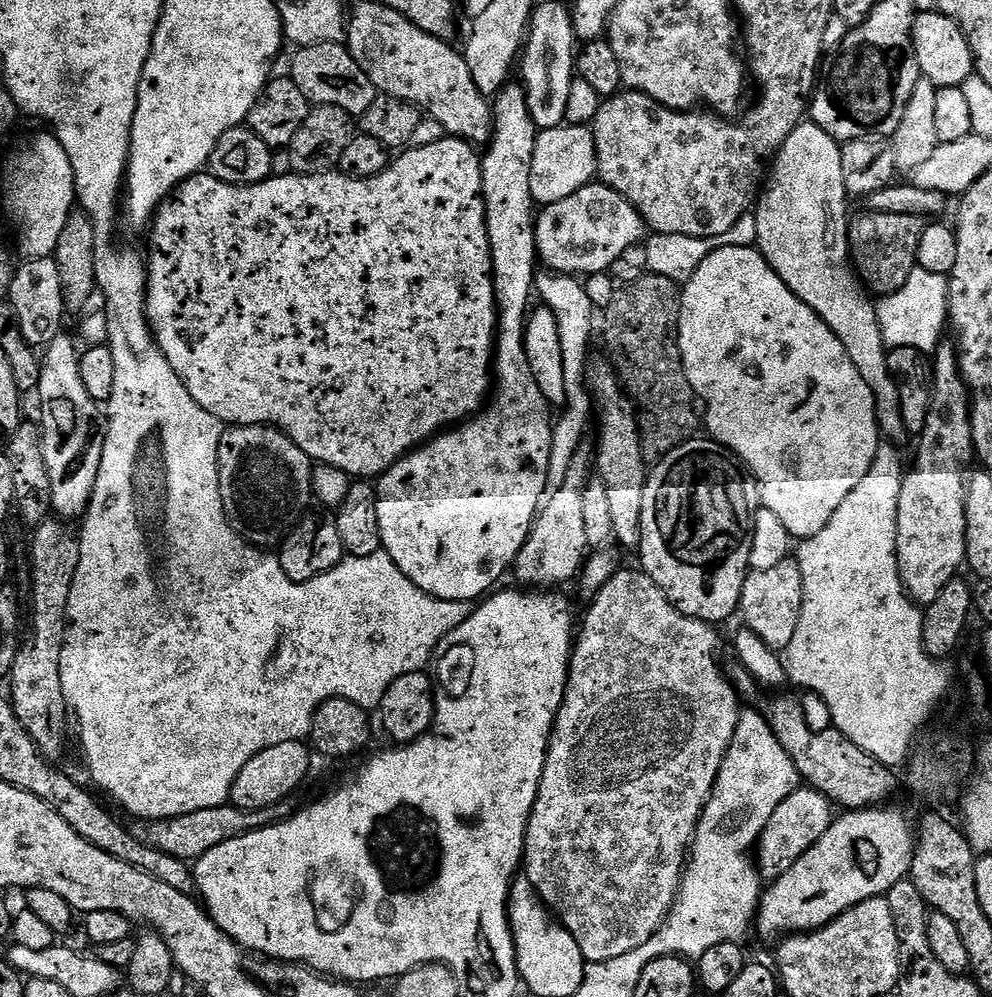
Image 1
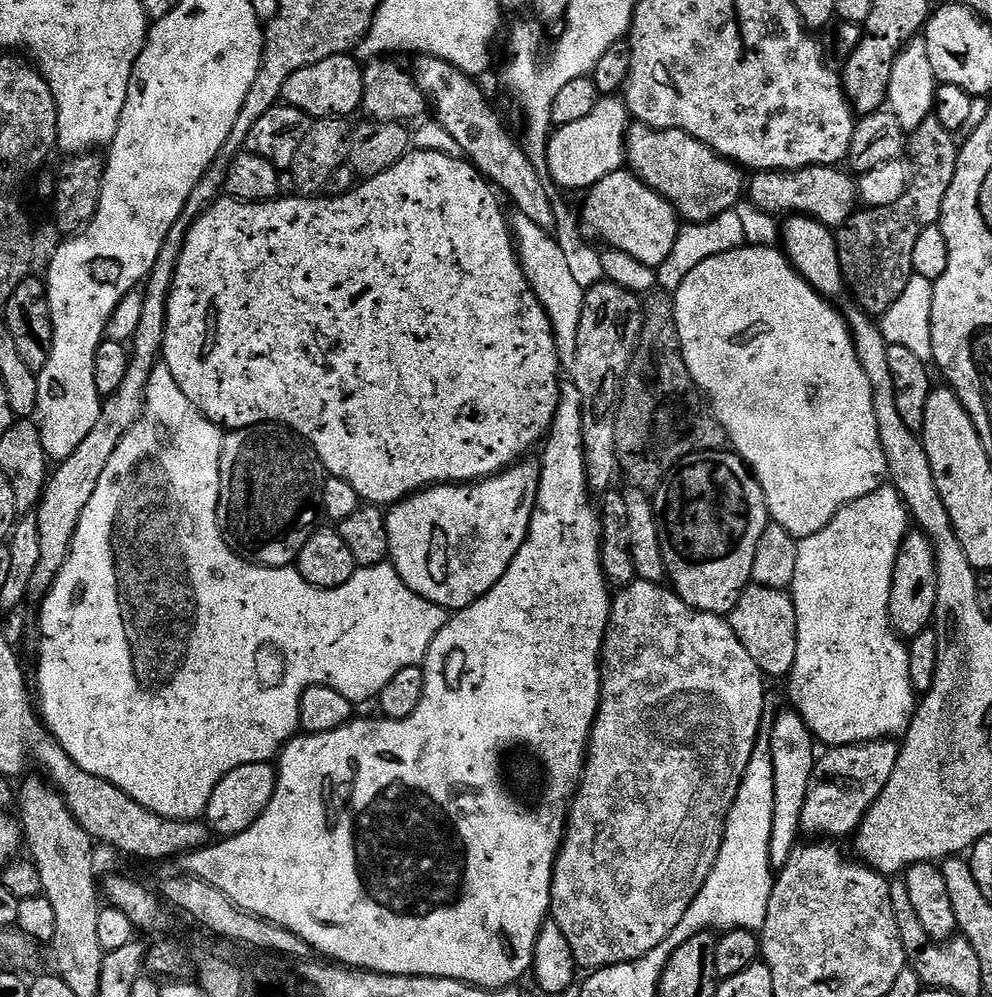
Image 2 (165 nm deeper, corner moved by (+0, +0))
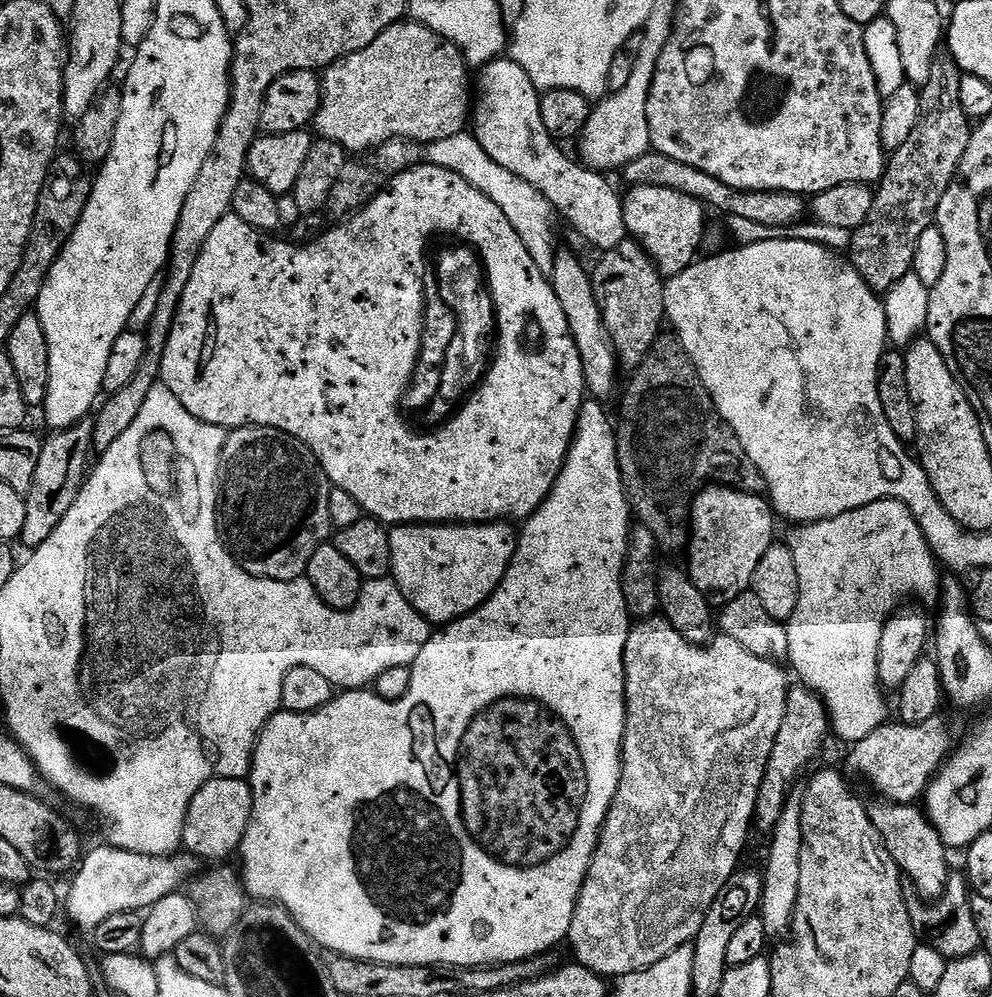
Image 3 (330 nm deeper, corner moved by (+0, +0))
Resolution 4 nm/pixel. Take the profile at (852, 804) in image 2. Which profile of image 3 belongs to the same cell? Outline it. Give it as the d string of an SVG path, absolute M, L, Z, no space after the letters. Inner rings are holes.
M943 715L930 718L930 722L921 724L902 724L899 722L889 722L878 726L874 734L866 734L858 743L851 745L848 756L848 764L852 767L852 772L856 776L861 776L874 791L877 797L883 798L890 804L916 804L928 790L928 785L936 777L937 772L944 766L944 761L948 759L954 748L952 736L948 733L948 724L944 721Z

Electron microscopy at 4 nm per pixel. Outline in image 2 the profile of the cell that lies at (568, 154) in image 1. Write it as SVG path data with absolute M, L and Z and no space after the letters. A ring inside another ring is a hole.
M619 95L606 96L597 102L594 110L579 122L561 124L549 135L546 141L548 152L548 172L553 185L561 184L561 189L593 188L606 174L621 171L626 164L624 139L628 136L630 117L628 107Z

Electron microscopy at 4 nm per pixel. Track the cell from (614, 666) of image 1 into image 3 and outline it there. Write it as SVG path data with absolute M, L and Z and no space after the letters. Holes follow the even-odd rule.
M644 618L629 627L624 651L626 726L622 778L618 794L614 794L614 802L600 831L600 841L594 850L594 858L584 879L578 906L570 922L567 943L572 944L572 952L576 955L573 956L575 963L599 976L619 978L634 974L638 970L646 970L654 966L654 962L662 962L666 954L695 941L698 930L702 930L702 922L706 922L706 914L710 906L714 906L722 886L726 886L728 879L741 867L740 855L748 844L748 831L754 828L759 787L762 786L767 763L770 762L770 754L786 714L790 689L789 673L784 673L780 667L775 660L763 660L758 658L758 654L750 654L746 646L741 646L739 642L734 642L734 638L723 634L717 635L712 643L703 646L686 642L686 638L682 638L682 634L678 634L678 630L674 630L674 626L670 626L663 618Z

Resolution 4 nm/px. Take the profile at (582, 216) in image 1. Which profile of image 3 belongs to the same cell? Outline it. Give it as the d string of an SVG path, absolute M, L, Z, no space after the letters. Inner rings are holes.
M662 186L629 187L627 191L622 196L625 230L631 239L638 241L646 250L661 276L677 276L696 263L701 255L700 244L702 248L706 240L704 205L690 198L690 194L678 194L678 190L662 190Z

